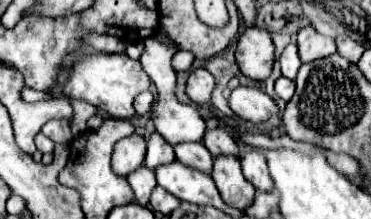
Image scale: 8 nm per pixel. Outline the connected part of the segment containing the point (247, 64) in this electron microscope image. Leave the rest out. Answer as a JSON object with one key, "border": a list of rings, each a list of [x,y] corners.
{"border":[[[246,28],[238,38],[236,62],[246,78],[256,82],[266,80],[274,64],[274,44],[270,34],[260,28]]]}

